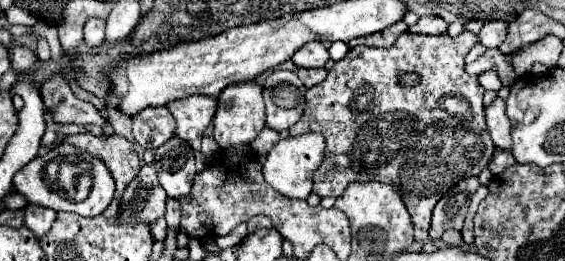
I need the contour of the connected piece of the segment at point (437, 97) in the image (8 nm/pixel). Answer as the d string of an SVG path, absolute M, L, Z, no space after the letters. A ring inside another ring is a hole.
M464 31L458 37L448 35L412 35L404 33L388 49L354 47L334 63L328 77L306 91L306 109L296 125L290 127L290 135L322 133L326 137L326 157L320 169L314 173L314 193L320 197L338 197L350 183L356 181L382 181L396 187L408 213L414 221L414 237L418 241L430 241L430 217L438 199L460 179L478 177L478 173L490 163L492 155L490 135L486 133L482 95L484 87L476 75L464 71L466 53L478 43L478 37ZM408 71L418 75L414 87L404 87L400 75Z

